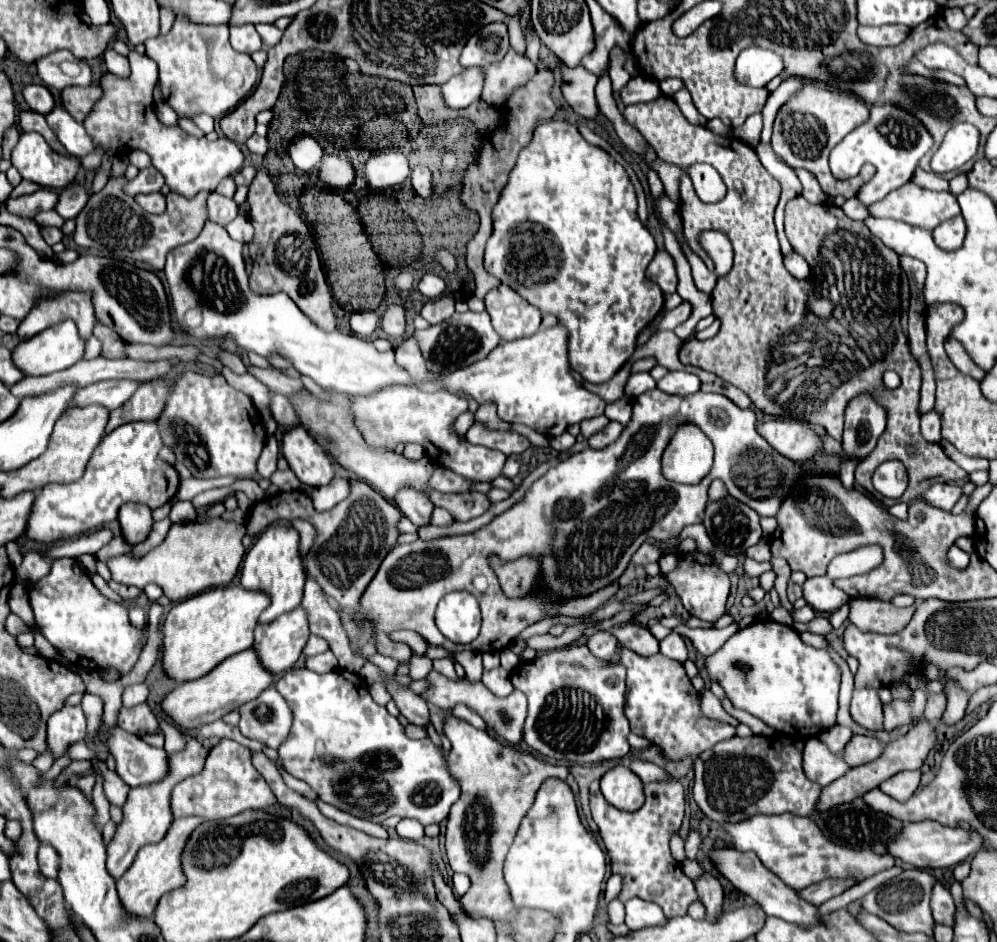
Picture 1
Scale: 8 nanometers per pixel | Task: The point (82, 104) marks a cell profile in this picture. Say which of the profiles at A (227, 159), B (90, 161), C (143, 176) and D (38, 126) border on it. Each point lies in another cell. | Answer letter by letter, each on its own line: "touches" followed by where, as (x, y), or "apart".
A: touches (95, 104)
B: apart
C: apart
D: apart

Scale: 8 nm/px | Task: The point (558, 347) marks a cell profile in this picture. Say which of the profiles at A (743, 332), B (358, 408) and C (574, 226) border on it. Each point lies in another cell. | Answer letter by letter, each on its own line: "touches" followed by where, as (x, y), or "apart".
A: apart
B: touches (435, 390)
C: touches (567, 342)

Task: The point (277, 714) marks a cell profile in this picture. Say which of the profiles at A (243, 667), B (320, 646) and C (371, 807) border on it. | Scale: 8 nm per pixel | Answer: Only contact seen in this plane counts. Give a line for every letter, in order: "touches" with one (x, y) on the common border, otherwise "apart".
A: touches (256, 697)
B: apart
C: touches (291, 714)

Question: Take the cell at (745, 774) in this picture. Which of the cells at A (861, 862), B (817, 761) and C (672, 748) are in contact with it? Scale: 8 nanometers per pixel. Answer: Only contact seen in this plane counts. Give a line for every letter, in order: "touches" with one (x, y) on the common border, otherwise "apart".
A: touches (766, 814)
B: touches (805, 774)
C: touches (715, 744)

